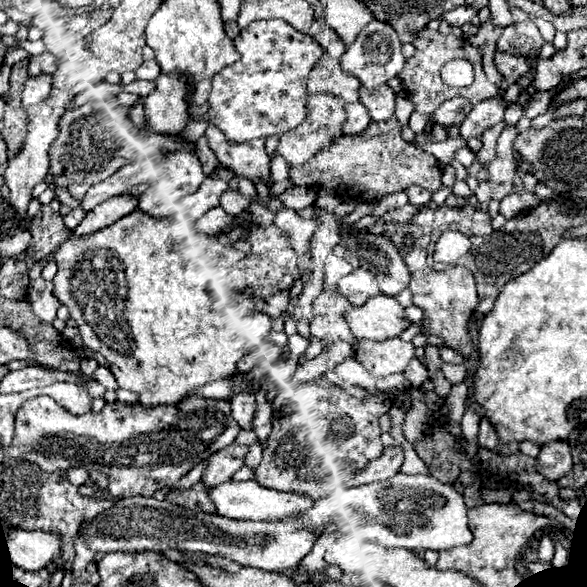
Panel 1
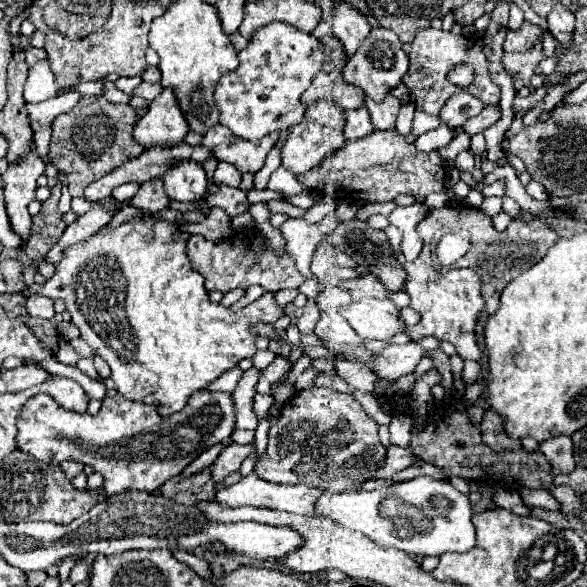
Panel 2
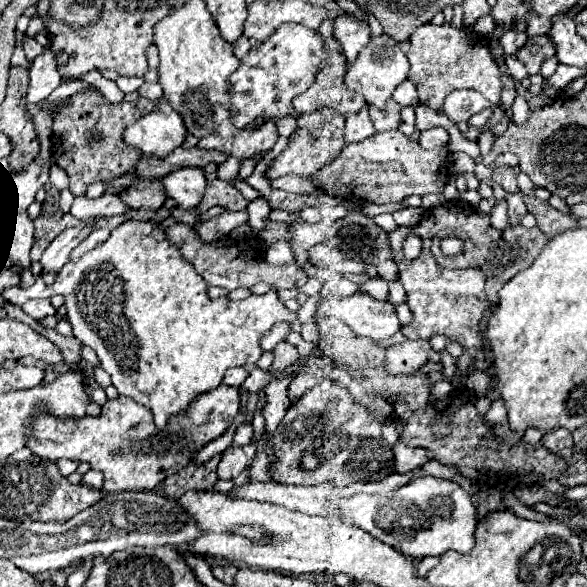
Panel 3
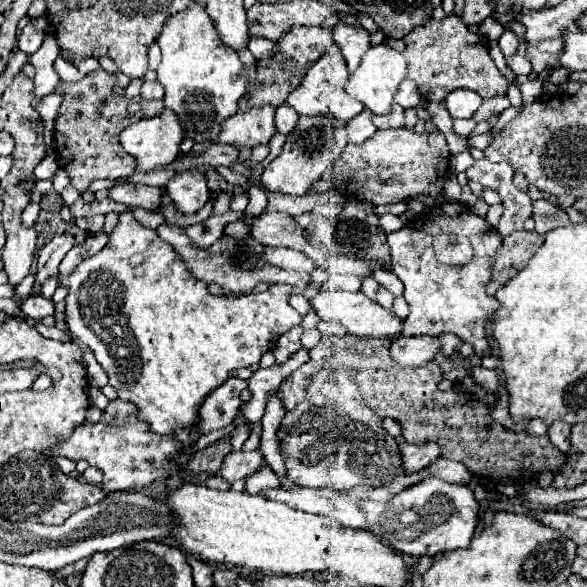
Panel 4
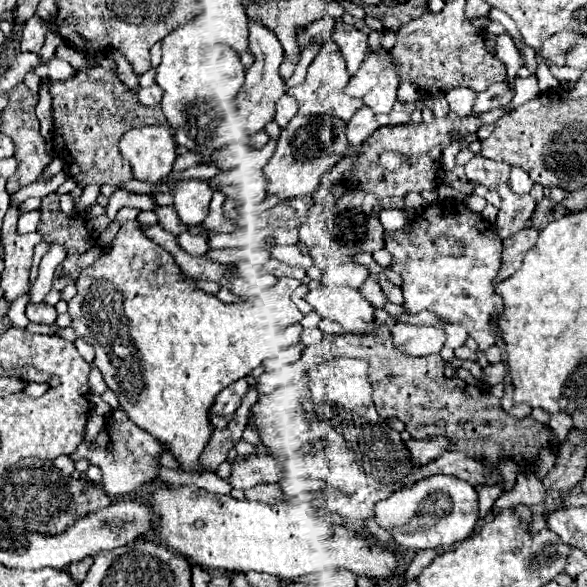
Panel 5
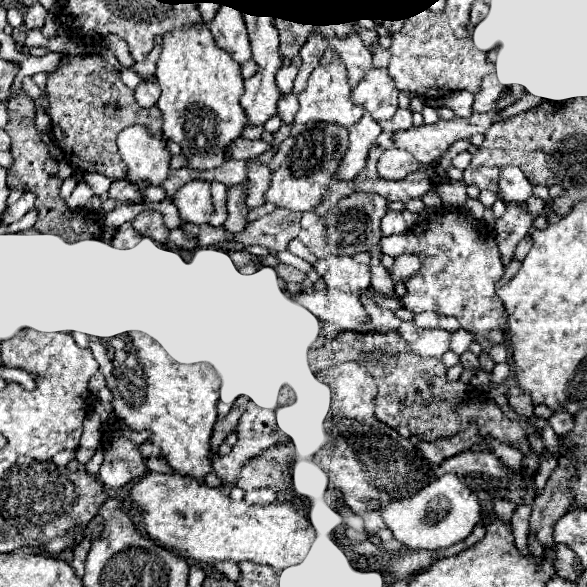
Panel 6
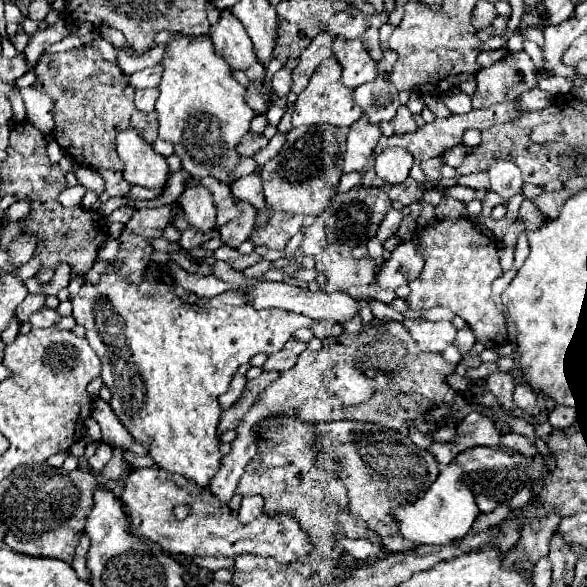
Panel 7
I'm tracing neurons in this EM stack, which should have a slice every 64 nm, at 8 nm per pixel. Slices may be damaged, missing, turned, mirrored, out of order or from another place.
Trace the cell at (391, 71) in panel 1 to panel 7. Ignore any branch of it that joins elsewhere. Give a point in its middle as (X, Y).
(378, 99)

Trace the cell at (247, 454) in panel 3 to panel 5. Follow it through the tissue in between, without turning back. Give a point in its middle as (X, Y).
(248, 474)

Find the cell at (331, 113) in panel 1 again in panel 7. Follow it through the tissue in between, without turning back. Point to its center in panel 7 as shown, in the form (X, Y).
(301, 180)

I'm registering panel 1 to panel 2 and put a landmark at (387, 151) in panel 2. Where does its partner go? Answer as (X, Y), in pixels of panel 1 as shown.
(385, 148)

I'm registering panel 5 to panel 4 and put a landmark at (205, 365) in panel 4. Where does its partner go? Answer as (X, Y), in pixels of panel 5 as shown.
(206, 369)

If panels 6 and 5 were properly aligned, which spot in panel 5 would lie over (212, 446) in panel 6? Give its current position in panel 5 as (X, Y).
(213, 450)

